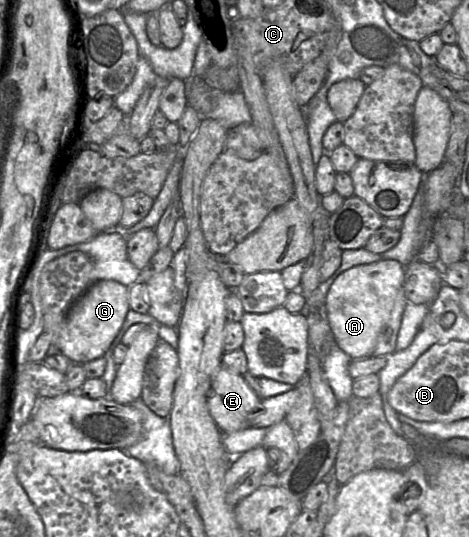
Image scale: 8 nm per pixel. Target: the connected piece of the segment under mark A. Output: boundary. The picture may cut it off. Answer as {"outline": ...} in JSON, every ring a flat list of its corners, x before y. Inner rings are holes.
{"outline":[[395,260,352,267,342,273,331,285,326,298,327,319,336,344,353,360,372,356,377,338,389,319,395,300,403,292,405,268]]}

